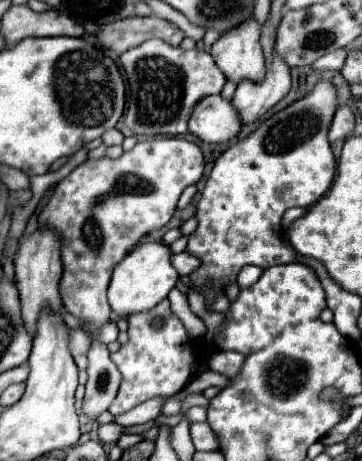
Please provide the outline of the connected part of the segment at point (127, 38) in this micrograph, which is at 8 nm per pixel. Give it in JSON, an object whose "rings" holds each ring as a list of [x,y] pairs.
{"rings":[[[157,16],[125,18],[121,22],[105,24],[103,30],[99,32],[99,42],[105,48],[115,50],[117,54],[123,54],[125,50],[139,46],[151,38],[161,38],[171,46],[179,46],[183,42],[185,34],[181,32],[179,26],[175,26],[163,18],[157,18]]]}

